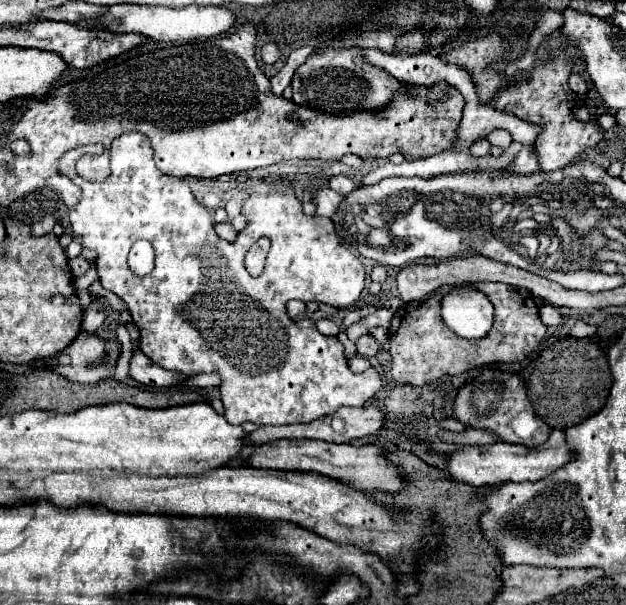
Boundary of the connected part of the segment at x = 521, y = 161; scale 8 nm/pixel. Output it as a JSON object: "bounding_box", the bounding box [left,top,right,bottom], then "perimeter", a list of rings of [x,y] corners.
{"bounding_box":[469,147,541,175],"perimeter":[[[523,147],[519,151],[519,155],[507,165],[507,167],[499,167],[499,169],[489,169],[489,167],[475,167],[469,173],[505,173],[505,175],[533,175],[541,171],[537,153],[533,147]]]}

